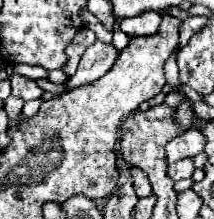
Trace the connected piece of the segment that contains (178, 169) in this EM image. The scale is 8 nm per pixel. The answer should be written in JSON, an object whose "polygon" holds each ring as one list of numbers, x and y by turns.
{"polygon":[[183,158,175,164,169,164,169,176,177,182,181,178,189,178,193,174,195,166,193,166,193,158]]}

